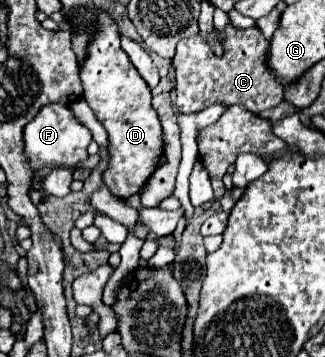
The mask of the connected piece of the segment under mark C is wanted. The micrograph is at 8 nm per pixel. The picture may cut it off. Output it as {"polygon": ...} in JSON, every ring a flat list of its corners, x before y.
{"polygon":[[227,25,225,29,213,29,213,37,217,37,223,45,223,55,217,57,207,43,207,35,193,35,189,39,181,39,177,43,177,55,173,57,177,69,177,107,181,113,197,113,215,103,231,107,241,105,253,113,261,113,265,109,273,109,283,101,283,89,273,73,267,71,265,57,269,41,257,27,237,29,235,25]]}

